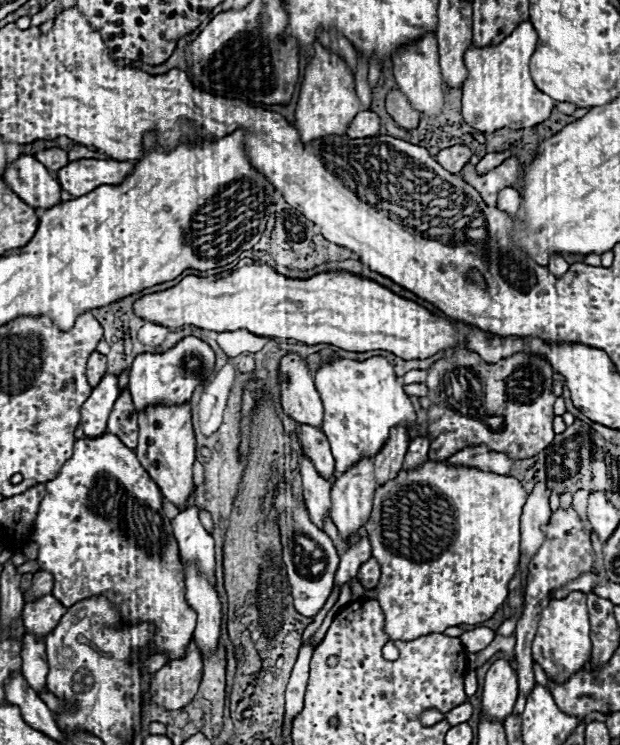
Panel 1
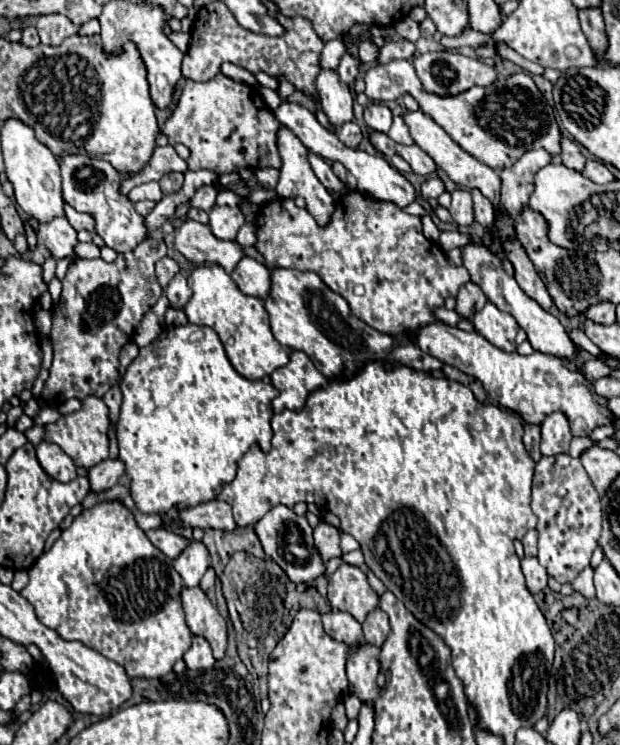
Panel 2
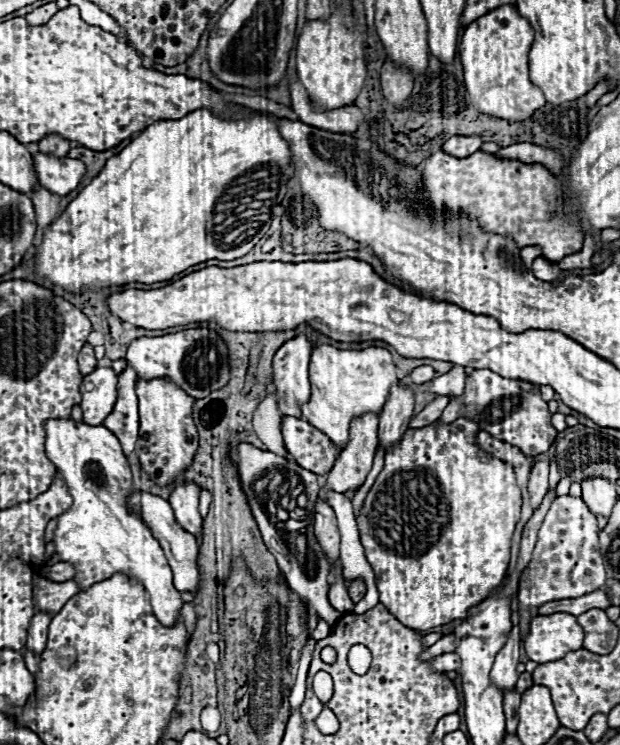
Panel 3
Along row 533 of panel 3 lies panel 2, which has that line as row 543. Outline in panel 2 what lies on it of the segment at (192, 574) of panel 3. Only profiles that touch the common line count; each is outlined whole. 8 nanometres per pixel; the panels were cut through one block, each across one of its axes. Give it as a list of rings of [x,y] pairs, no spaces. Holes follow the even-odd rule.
[[[154,528],[154,530],[148,530],[146,532],[148,540],[158,548],[162,550],[168,558],[178,558],[178,554],[188,546],[188,540],[180,534],[174,534],[166,528]]]

